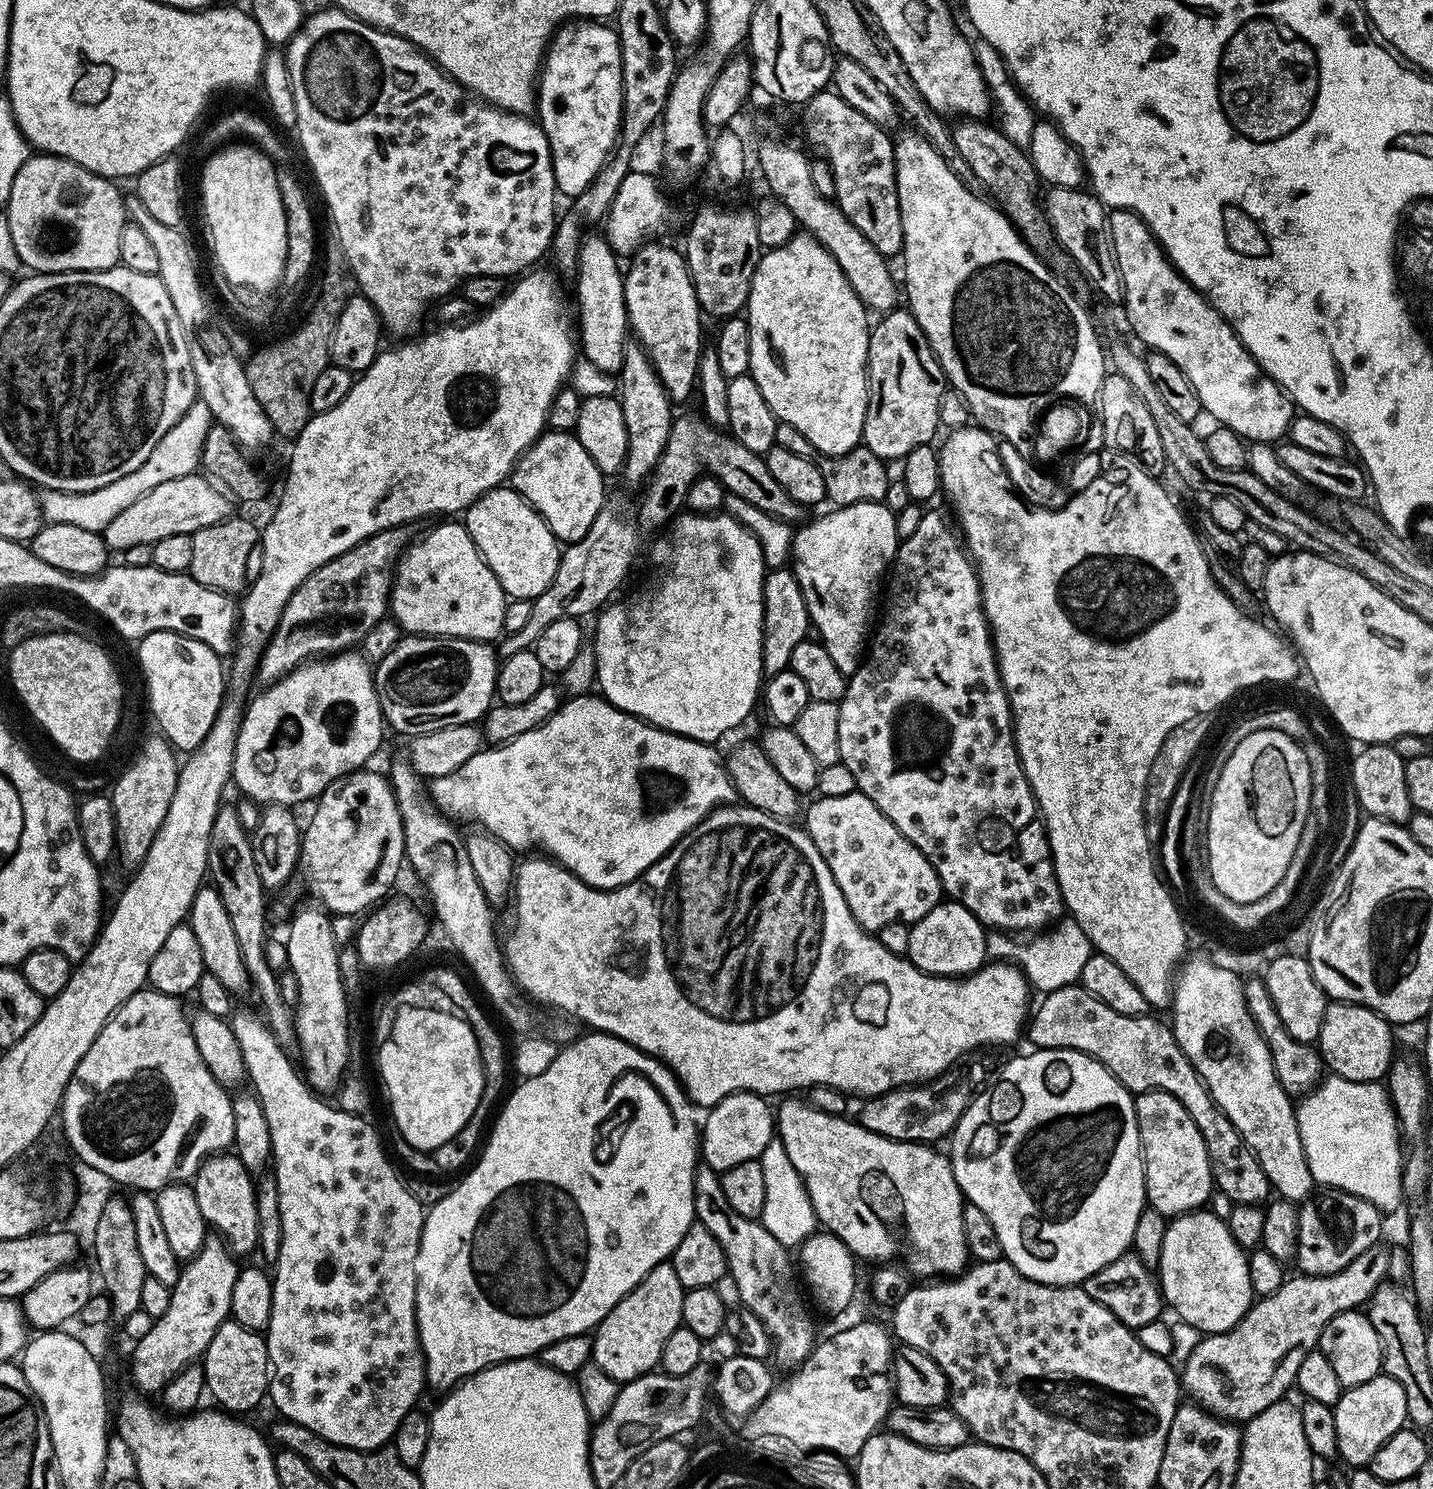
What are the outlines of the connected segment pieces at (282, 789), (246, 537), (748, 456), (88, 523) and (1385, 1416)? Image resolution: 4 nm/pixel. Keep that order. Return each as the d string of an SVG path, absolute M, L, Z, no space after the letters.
M359 651L338 652L302 664L300 667L295 668L294 671L289 672L288 675L283 676L281 680L267 685L262 691L264 692L256 697L253 695L250 703L244 709L244 714L240 721L240 729L238 730L238 738L236 739L234 762L232 763L232 780L234 784L240 787L239 795L249 800L255 800L261 806L271 806L274 804L297 806L296 804L302 803L303 800L309 800L309 802L315 801L324 793L326 786L330 786L330 782L334 782L339 776L345 776L348 772L363 769L367 765L364 763L379 750L380 743L384 740L386 725L384 715L380 709L380 703L378 702L374 672L368 661L360 655Z
M239 514L218 522L214 526L206 526L202 530L193 532L191 537L194 542L194 551L187 570L188 575L202 582L202 586L207 588L229 594L236 594L236 591L239 593L249 583L248 563L251 560L253 563L261 535L259 527L255 528L250 521L243 520Z
M677 415L672 421L672 429L660 461L642 488L644 497L640 500L641 526L652 528L655 524L667 525L685 507L690 486L703 472L720 479L731 495L746 498L750 506L758 506L758 510L765 510L780 520L794 524L806 512L805 507L794 502L775 481L768 461L761 453L746 450L742 442L738 442L727 431L708 423L703 415Z
M202 402L194 403L172 429L166 434L162 434L162 442L158 442L158 446L154 446L154 450L150 450L150 458L146 458L146 462L142 462L142 466L138 466L138 470L130 470L130 474L110 482L110 486L102 486L98 490L90 490L89 492L41 491L39 493L40 509L44 511L45 521L50 524L82 526L82 530L94 530L103 533L104 528L110 526L110 522L114 522L114 518L118 518L118 514L122 514L122 510L126 510L126 506L138 502L138 498L142 498L142 494L150 494L150 490L154 490L154 486L162 486L162 482L174 482L174 478L193 475L200 468L200 455L202 454L204 439L213 423L211 410Z
M1383 1374L1370 1378L1358 1386L1341 1391L1340 1401L1332 1409L1334 1426L1338 1426L1338 1456L1353 1469L1371 1465L1378 1446L1386 1442L1408 1420L1406 1394L1403 1386L1394 1378Z

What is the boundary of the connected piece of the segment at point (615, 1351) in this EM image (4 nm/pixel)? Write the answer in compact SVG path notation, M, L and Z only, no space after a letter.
M671 1262L654 1266L654 1270L650 1270L650 1274L646 1274L646 1278L642 1278L642 1282L638 1282L638 1286L634 1286L634 1290L630 1290L630 1294L626 1294L622 1302L618 1302L618 1306L614 1306L614 1310L610 1310L610 1314L606 1314L606 1318L602 1318L602 1322L596 1325L592 1336L591 1363L602 1366L602 1370L606 1370L606 1374L610 1374L610 1378L617 1382L636 1380L648 1375L660 1363L666 1338L670 1338L670 1334L681 1327L682 1298L685 1291L682 1282L678 1282L678 1274L674 1274Z

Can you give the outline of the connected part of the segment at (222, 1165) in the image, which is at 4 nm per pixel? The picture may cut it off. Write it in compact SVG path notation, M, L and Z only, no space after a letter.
M225 1150L207 1157L204 1165L196 1171L190 1187L194 1190L194 1198L198 1198L202 1218L213 1233L223 1237L233 1256L243 1258L257 1251L258 1210L254 1176L246 1170L246 1166L242 1166L242 1162L235 1154Z

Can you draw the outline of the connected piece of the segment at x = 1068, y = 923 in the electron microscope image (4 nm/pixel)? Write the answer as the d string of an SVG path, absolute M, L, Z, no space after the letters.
M1064 918L1055 926L1033 935L1025 944L1015 944L1015 939L1009 938L999 930L987 933L988 956L993 961L1000 962L1005 958L1014 958L1015 963L1024 971L1024 977L1028 979L1029 985L1043 994L1053 992L1062 986L1070 986L1077 983L1082 974L1082 966L1094 955L1092 944L1086 938L1082 926L1078 926L1075 920Z

